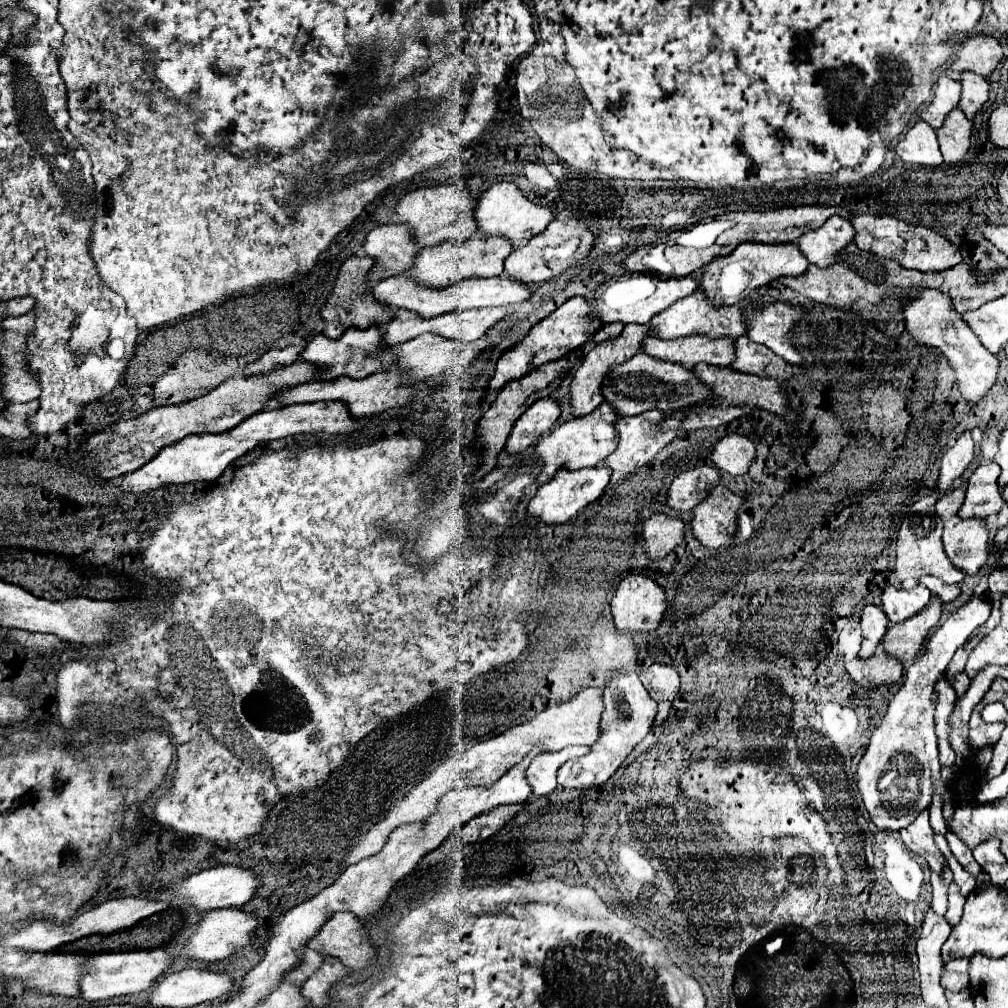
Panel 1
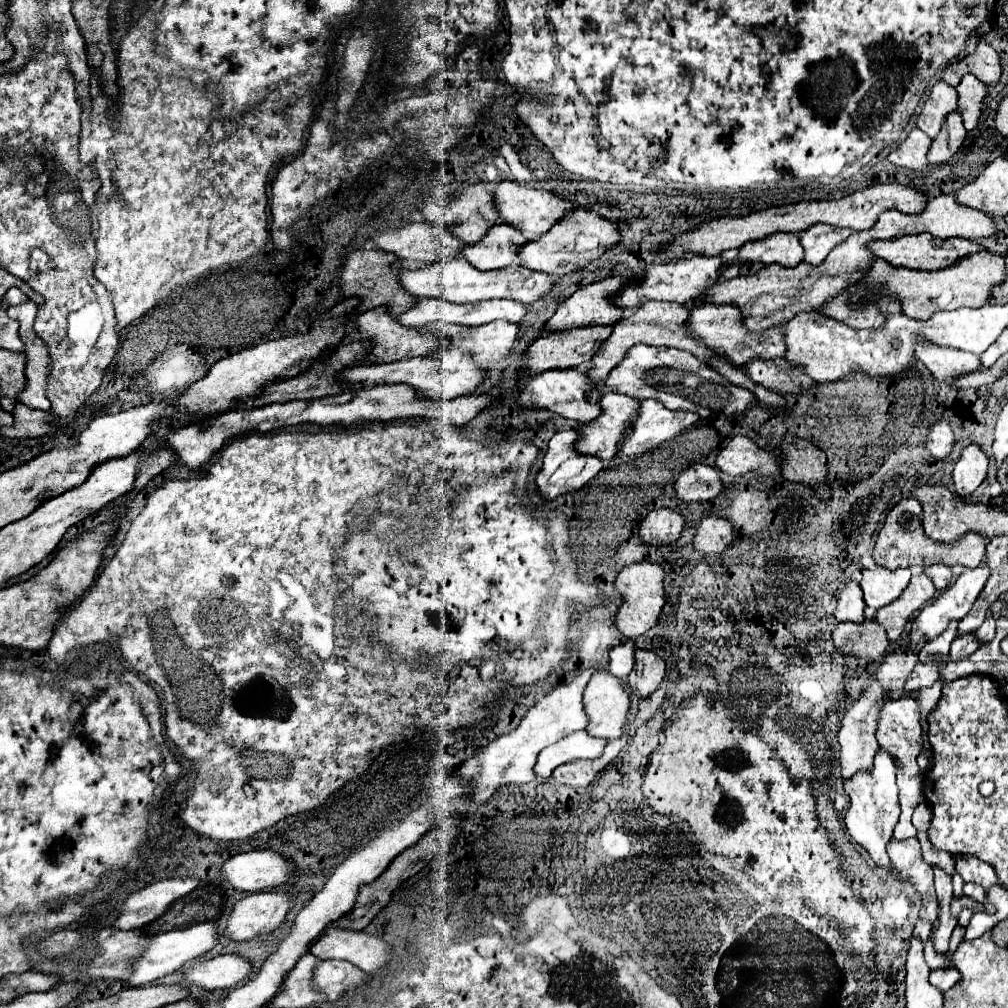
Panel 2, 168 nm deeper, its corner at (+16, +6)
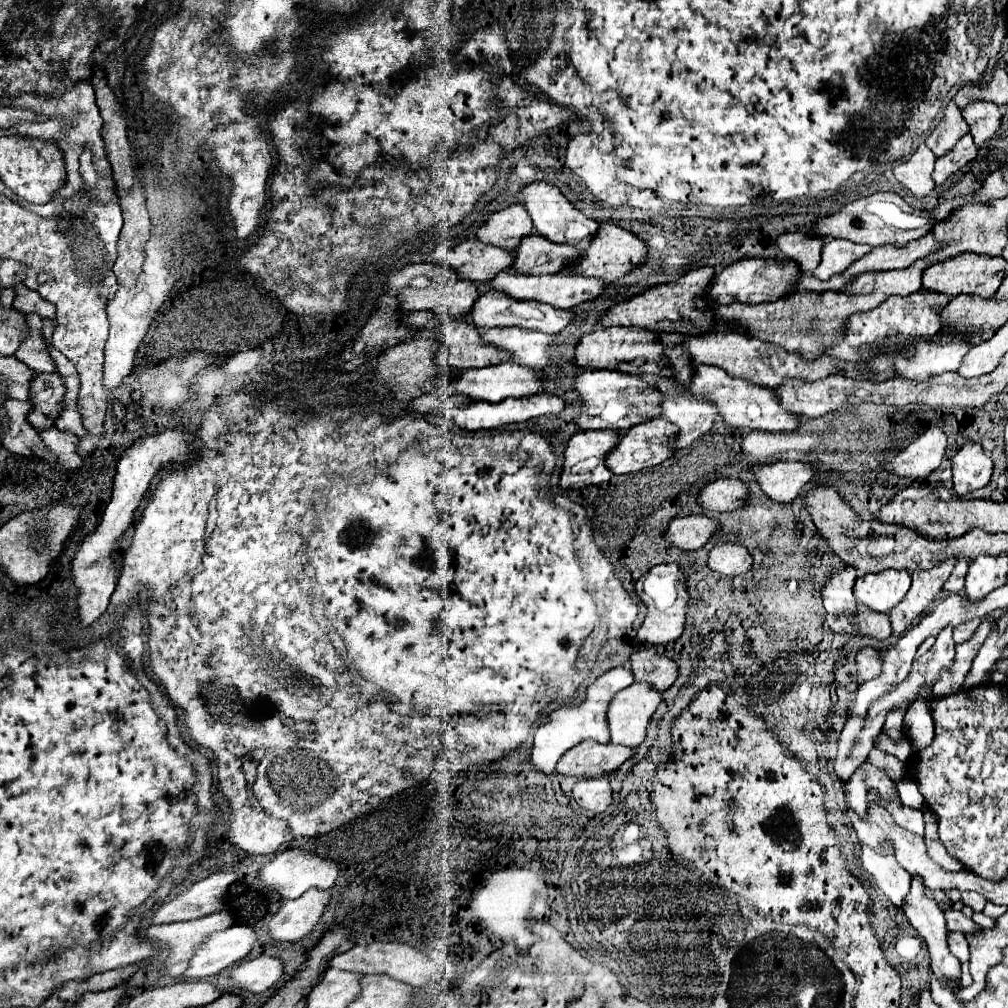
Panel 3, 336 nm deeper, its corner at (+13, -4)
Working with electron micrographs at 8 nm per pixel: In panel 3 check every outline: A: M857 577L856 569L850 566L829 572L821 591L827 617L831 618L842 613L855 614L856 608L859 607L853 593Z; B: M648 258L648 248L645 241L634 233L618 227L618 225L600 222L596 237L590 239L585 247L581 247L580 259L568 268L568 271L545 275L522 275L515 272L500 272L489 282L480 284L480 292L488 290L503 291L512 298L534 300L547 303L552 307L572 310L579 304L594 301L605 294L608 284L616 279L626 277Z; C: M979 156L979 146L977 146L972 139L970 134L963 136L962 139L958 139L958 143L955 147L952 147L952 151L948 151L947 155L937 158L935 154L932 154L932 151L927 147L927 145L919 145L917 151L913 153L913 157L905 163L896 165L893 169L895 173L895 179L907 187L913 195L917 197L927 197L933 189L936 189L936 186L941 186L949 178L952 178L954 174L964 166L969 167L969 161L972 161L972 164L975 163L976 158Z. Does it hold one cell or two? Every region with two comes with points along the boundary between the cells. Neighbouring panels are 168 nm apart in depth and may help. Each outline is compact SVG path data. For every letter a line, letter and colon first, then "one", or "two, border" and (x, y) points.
A: one
B: two, border (568, 271), (602, 278), (608, 283)
C: two, border (938, 158), (934, 163), (931, 173), (932, 181), (936, 185)

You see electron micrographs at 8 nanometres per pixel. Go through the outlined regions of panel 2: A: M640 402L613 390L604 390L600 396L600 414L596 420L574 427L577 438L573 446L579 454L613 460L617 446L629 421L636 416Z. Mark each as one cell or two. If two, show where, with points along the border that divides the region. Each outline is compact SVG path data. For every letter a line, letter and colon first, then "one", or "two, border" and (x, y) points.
A: one

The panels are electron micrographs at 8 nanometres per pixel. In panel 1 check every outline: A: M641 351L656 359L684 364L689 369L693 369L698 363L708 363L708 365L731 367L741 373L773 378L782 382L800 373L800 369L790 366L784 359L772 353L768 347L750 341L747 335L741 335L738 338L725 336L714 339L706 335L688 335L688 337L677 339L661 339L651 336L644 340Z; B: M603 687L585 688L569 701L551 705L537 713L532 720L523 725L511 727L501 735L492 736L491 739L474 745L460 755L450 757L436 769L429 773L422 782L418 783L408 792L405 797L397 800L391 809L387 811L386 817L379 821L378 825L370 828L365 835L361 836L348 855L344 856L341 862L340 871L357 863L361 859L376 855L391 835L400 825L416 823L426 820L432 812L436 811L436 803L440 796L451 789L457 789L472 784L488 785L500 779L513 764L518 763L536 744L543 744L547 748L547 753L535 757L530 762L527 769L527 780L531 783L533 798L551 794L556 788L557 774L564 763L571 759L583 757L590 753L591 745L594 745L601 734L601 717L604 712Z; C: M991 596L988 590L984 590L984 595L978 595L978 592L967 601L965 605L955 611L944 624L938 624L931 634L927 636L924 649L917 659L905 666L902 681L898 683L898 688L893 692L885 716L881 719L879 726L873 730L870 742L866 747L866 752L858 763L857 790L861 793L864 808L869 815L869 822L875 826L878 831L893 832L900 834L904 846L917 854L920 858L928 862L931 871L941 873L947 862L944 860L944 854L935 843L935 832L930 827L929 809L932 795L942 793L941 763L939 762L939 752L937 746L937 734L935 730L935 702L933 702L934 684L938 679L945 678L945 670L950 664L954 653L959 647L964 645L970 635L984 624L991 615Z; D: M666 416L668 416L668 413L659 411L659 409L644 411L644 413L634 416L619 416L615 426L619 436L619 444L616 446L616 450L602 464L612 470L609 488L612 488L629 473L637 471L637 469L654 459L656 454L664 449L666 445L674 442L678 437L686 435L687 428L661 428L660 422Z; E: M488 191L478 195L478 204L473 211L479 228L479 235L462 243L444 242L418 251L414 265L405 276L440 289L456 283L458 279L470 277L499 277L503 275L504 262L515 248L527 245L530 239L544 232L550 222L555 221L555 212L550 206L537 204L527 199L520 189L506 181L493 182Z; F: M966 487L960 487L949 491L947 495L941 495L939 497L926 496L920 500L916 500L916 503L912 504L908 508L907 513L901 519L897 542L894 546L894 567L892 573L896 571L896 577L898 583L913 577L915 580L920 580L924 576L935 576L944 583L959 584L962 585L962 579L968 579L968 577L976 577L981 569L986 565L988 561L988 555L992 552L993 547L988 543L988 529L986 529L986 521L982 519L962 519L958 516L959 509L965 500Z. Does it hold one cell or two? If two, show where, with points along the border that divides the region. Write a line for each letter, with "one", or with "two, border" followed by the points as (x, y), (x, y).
A: two, border (735, 338), (734, 360), (731, 366)
B: two, border (590, 746), (568, 745), (558, 750), (548, 751)
C: two, border (926, 810), (924, 809), (907, 826), (898, 831)
D: one
E: two, border (480, 233), (505, 236), (515, 247)
F: two, border (937, 497), (934, 508), (942, 524), (941, 541), (943, 550), (949, 560), (968, 576)

